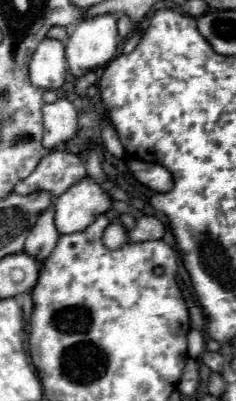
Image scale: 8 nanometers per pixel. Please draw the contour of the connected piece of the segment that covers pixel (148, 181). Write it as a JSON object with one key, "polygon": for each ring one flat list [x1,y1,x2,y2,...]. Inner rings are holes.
{"polygon":[[140,159,126,161,132,177,140,181,144,187,148,187,154,193,166,193,172,189,172,175,168,169,164,169,158,163,144,163]]}

